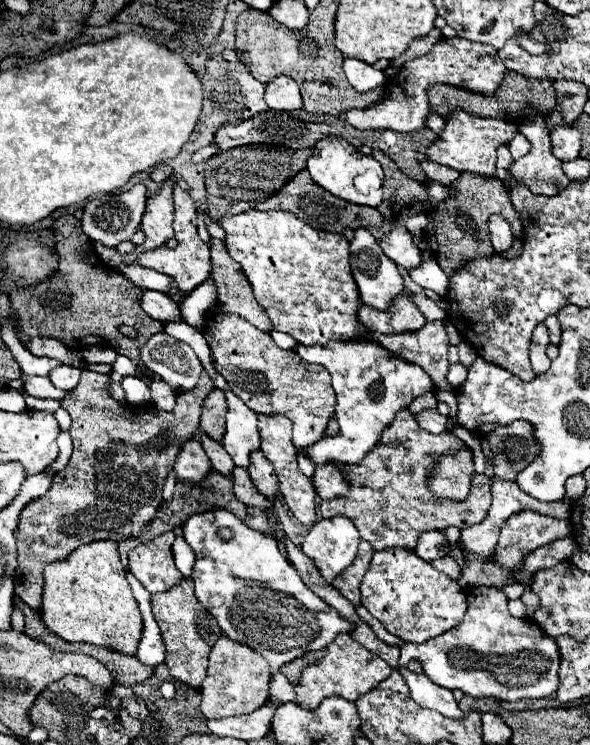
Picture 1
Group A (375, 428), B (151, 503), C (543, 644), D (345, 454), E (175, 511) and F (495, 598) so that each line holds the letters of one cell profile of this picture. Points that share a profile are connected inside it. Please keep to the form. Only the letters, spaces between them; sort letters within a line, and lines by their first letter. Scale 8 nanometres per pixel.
A D
B
C F
E

